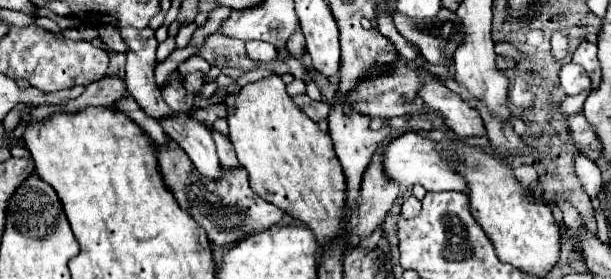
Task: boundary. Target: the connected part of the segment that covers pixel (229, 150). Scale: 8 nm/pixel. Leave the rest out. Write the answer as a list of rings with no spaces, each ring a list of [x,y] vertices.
[[[212,132],[212,138],[216,142],[216,148],[218,148],[218,156],[220,156],[220,164],[224,170],[236,170],[240,168],[240,162],[236,158],[236,152],[230,144],[230,140],[218,132]]]

